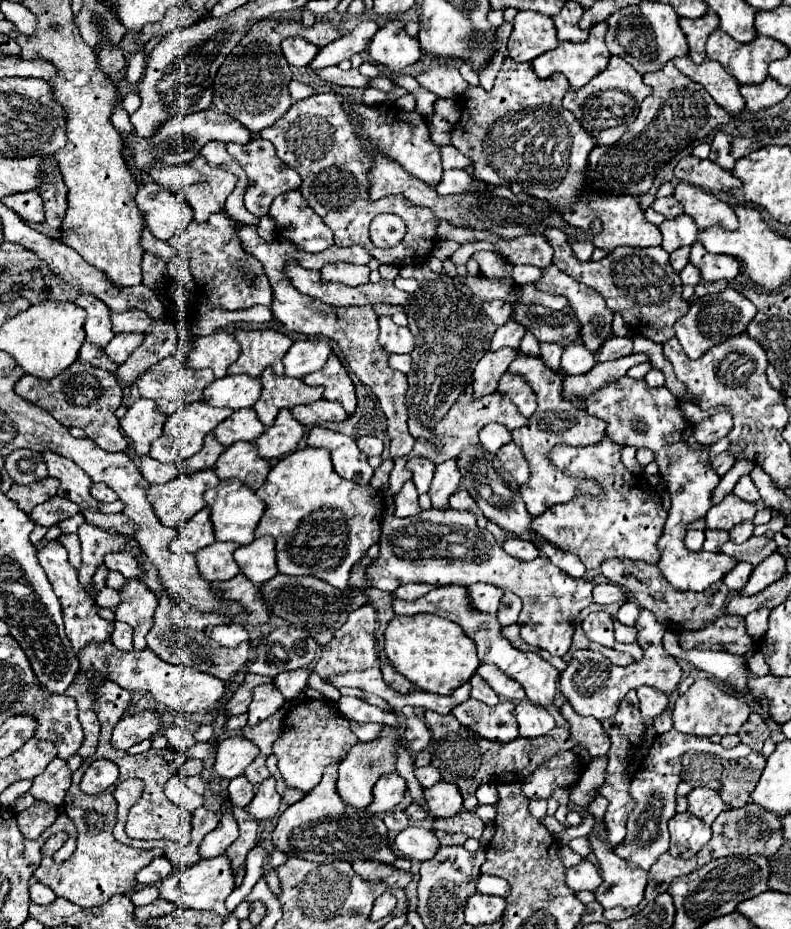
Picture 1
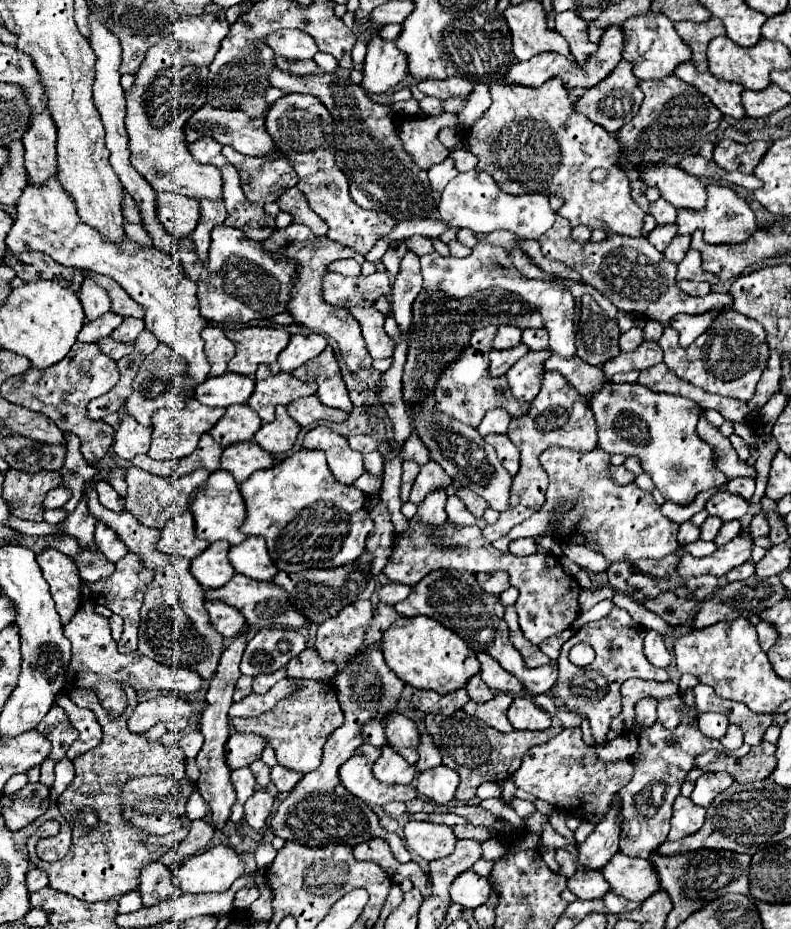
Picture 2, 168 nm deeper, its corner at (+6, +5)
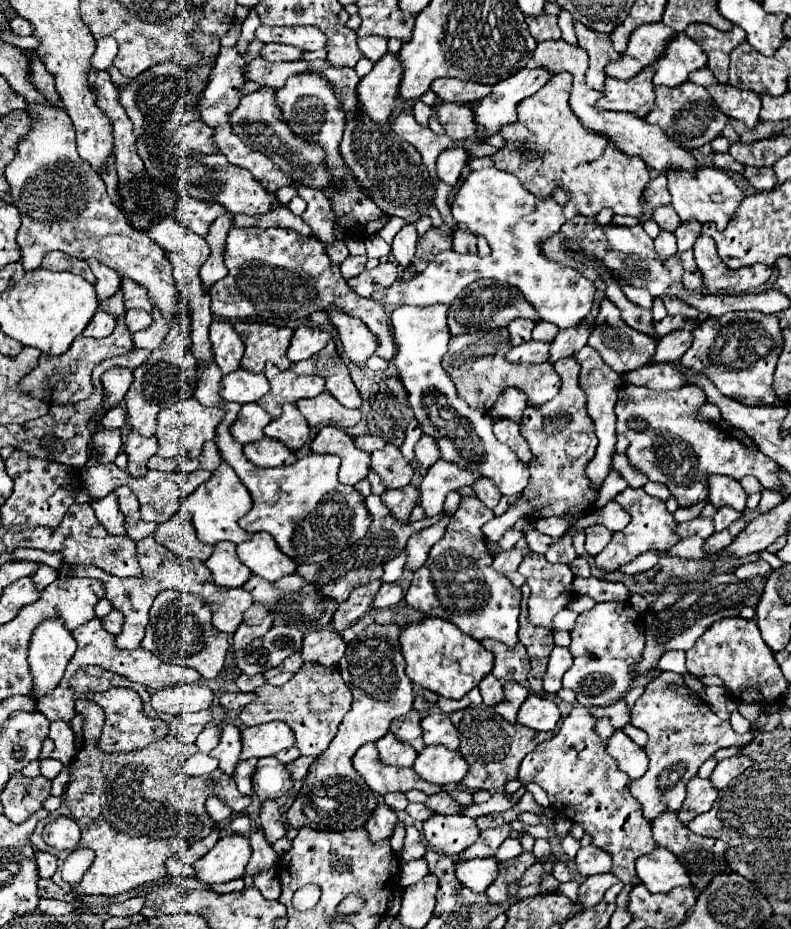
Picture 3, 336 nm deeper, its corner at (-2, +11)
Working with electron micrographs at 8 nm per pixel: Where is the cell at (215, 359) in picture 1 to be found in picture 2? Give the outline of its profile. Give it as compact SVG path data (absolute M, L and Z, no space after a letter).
M210 325L204 327L204 331L200 335L204 339L204 353L212 367L210 377L224 375L228 361L234 357L232 341L224 335L224 331L220 327L210 327Z

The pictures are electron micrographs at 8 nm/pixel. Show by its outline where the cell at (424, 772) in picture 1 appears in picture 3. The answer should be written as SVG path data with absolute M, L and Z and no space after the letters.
M432 713L422 719L422 739L424 745L444 745L446 749L456 751L458 741L458 729L452 725L450 717L446 713Z

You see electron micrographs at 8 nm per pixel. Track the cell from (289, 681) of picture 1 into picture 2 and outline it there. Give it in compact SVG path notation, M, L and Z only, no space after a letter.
M306 647L300 655L296 655L288 665L288 677L296 677L296 679L332 679L338 671L334 661L324 661L320 659L318 651L314 651L314 647Z

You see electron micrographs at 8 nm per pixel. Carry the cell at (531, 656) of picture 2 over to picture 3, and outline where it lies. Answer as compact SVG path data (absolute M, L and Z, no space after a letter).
M522 591L522 603L520 603L520 643L526 647L528 655L530 655L530 663L532 669L528 673L528 683L530 689L534 693L542 693L542 677L546 671L546 663L548 663L548 655L554 647L552 641L552 631L550 629L542 629L542 627L534 627L528 621L528 613L526 613L526 595Z

